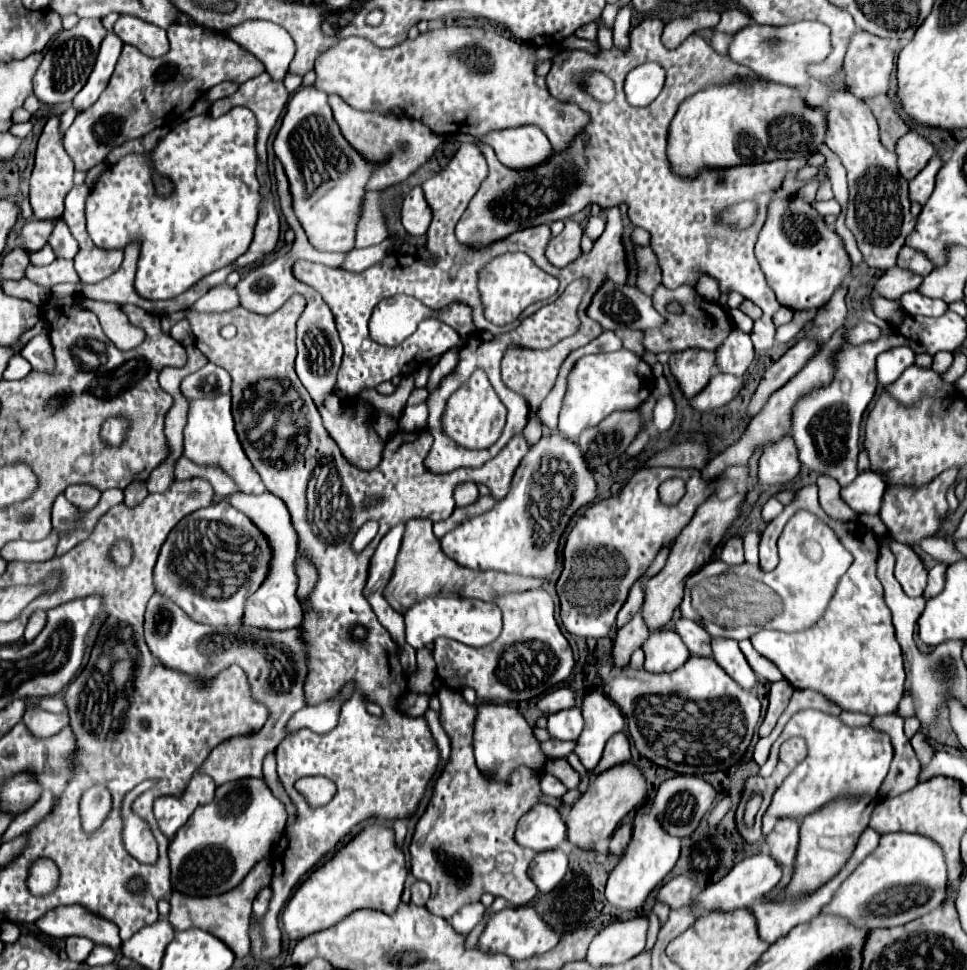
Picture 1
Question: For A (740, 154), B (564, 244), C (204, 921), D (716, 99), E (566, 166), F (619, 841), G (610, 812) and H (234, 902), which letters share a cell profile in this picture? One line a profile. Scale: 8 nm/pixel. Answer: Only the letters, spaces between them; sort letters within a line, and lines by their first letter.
A D
B
C H
E
F
G

